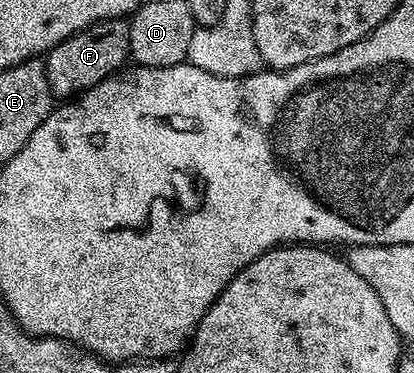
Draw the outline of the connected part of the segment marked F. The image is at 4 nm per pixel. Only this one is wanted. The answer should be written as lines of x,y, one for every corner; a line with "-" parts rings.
124,18
102,19
84,31
77,31
67,41
55,45
44,56
47,85
58,100
80,96
126,66
129,54
129,25

